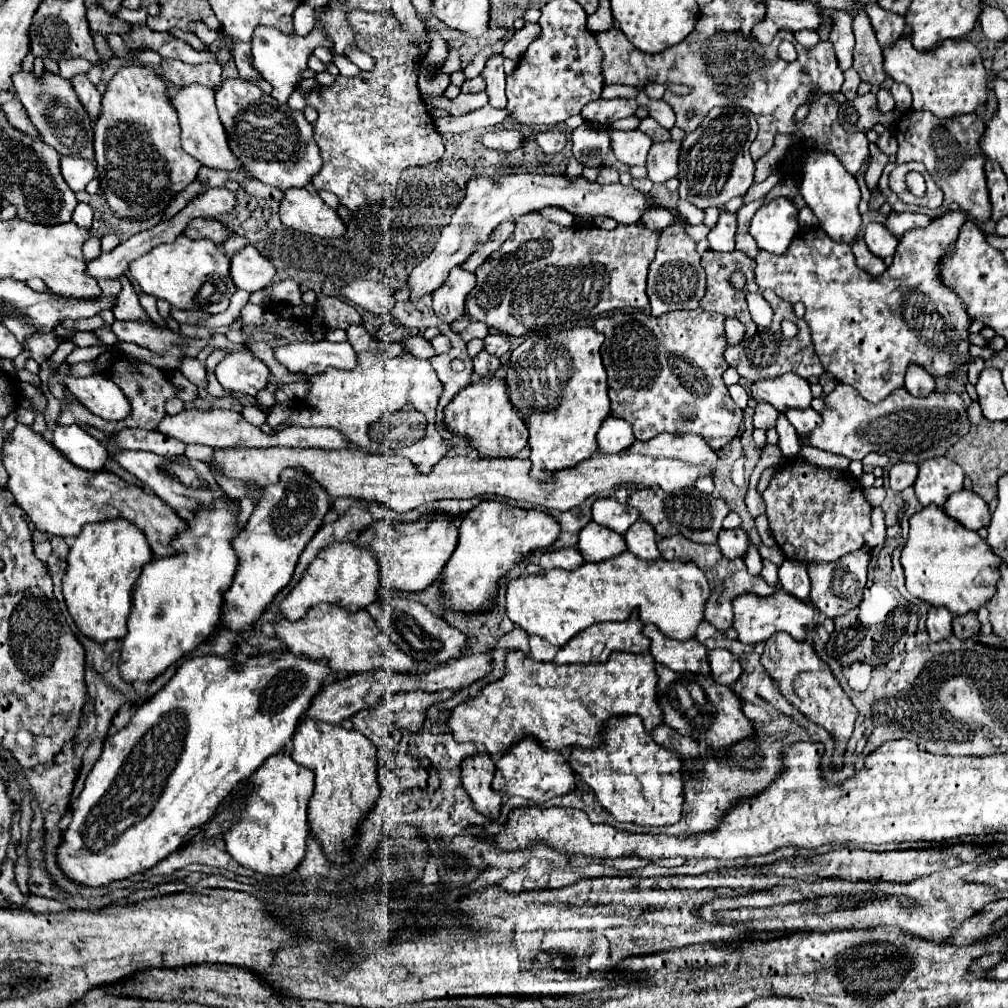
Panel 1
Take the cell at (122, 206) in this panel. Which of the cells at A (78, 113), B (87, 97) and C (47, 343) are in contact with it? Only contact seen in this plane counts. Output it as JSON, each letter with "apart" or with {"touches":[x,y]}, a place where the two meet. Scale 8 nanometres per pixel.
{"A":{"touches":[93,143]},"B":{"touches":[100,107]},"C":"apart"}

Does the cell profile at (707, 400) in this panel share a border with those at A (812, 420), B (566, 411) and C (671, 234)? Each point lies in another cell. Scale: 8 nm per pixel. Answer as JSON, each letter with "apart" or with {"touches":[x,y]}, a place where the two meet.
{"A":"apart","B":{"touches":[603,365]},"C":{"touches":[671,311]}}

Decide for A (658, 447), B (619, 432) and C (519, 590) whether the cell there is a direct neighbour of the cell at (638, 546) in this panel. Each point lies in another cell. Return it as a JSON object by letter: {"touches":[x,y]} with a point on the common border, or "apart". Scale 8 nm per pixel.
{"A":"apart","B":"apart","C":{"touches":[639,557]}}

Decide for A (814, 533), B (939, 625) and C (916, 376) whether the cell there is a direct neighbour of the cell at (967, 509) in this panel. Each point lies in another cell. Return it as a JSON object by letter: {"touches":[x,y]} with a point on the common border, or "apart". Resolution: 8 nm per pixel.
{"A":"apart","B":"apart","C":"apart"}

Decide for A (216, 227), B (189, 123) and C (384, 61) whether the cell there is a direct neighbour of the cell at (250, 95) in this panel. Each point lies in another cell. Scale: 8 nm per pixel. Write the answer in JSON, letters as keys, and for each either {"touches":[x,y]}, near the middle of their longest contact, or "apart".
{"A":"apart","B":{"touches":[226,133]},"C":{"touches":[319,151]}}

